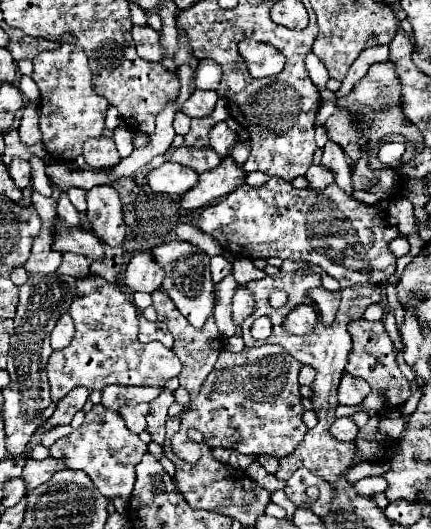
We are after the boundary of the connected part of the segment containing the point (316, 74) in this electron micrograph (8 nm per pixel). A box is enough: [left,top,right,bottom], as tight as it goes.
[307,53,329,91]

